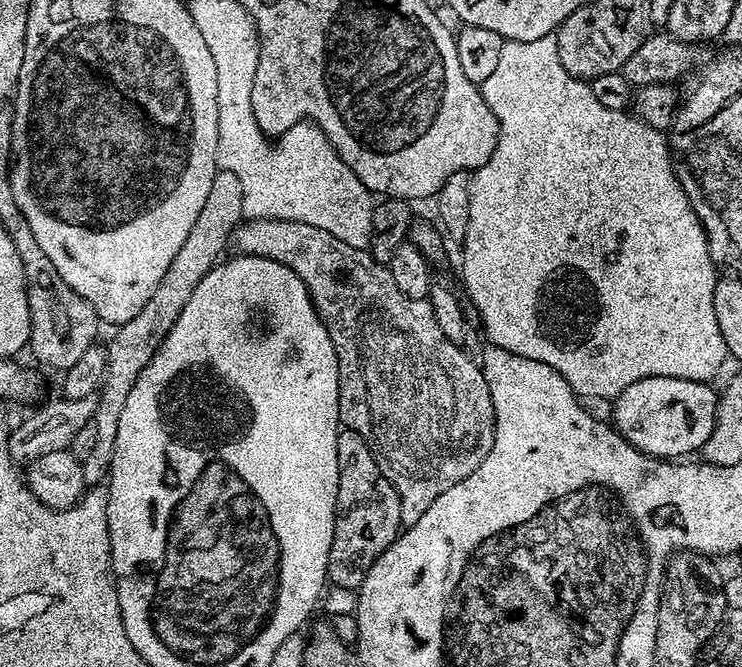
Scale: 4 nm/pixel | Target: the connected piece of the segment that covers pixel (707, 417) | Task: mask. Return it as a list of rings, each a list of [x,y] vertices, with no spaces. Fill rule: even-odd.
[[[673,376],[642,378],[626,386],[626,390],[622,390],[622,394],[615,397],[616,409],[613,410],[611,419],[616,431],[639,452],[653,458],[688,458],[691,457],[688,456],[691,452],[699,453],[703,449],[716,429],[718,392],[717,389],[712,389],[712,386],[711,383],[702,380],[683,380]]]

